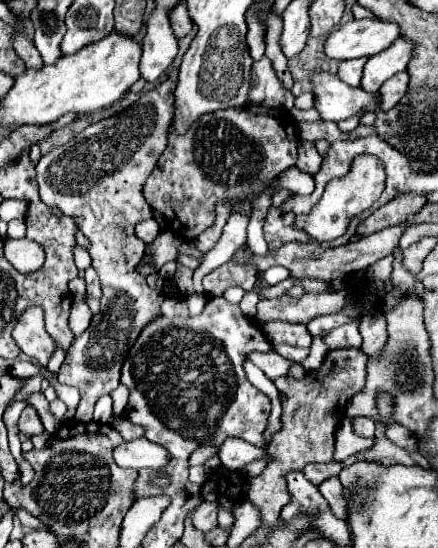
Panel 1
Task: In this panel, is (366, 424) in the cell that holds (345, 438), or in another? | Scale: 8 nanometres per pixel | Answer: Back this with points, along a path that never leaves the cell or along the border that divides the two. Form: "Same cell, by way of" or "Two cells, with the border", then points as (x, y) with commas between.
Two cells, with the border (351, 419), (354, 432), (357, 435), (366, 438), (373, 438), (375, 440)

